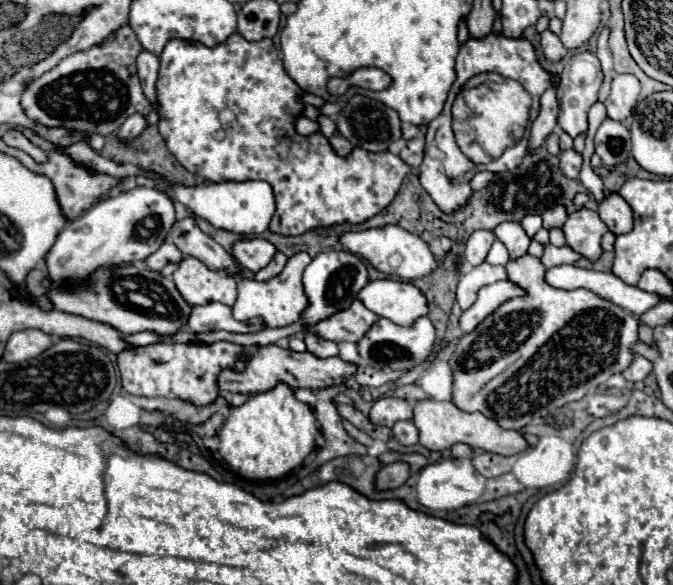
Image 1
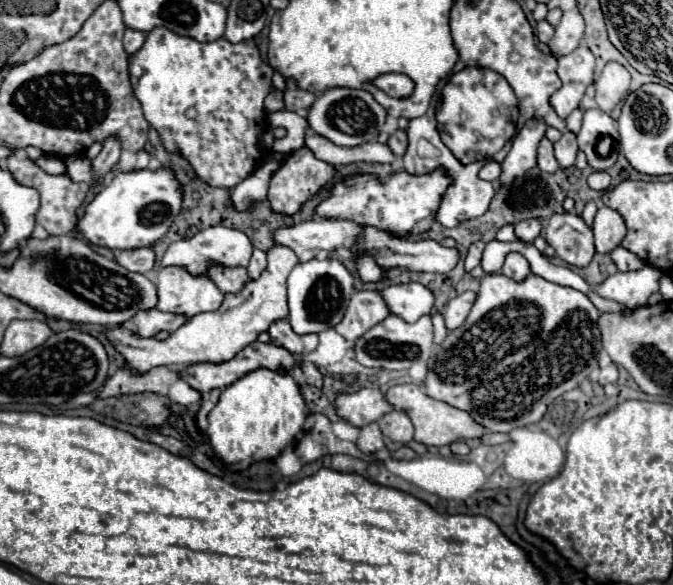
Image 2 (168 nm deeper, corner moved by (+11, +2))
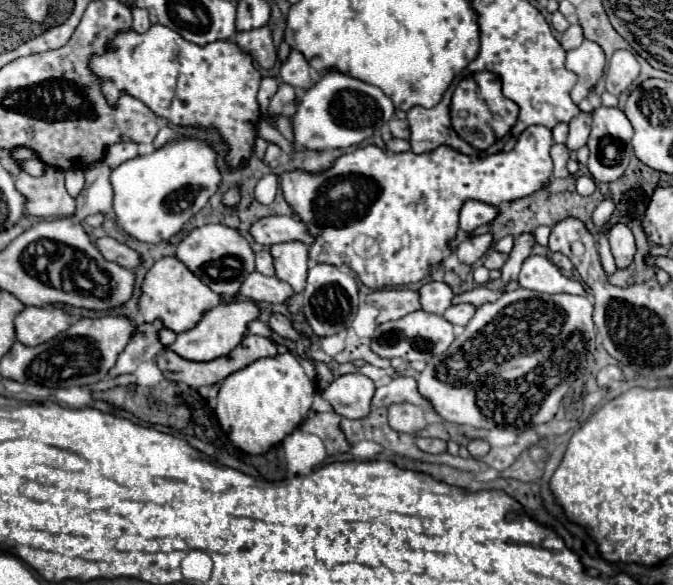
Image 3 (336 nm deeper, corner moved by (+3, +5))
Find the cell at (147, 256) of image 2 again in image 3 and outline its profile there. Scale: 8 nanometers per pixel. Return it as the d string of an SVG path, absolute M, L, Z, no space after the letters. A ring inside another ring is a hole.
M99 238L95 240L95 246L101 252L101 256L109 262L115 262L127 270L135 270L139 266L139 254L127 244L121 244L113 238Z

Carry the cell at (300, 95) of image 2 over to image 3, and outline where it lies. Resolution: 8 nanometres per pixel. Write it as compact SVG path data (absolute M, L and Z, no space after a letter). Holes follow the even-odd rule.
M291 50L287 60L281 64L281 80L297 88L299 92L309 88L309 84L313 84L309 76L309 62L299 50Z

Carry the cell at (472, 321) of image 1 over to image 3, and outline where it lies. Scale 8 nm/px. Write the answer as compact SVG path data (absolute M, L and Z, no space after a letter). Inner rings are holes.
M457 304L457 306L451 306L443 314L443 318L449 320L451 324L455 324L455 326L465 326L471 320L473 314L475 314L475 306L471 306L471 304Z

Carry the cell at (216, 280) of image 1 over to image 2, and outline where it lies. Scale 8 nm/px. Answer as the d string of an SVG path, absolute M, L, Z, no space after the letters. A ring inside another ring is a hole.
M163 267L157 275L159 311L183 313L193 317L205 311L217 311L223 293L207 275L193 275L185 267Z

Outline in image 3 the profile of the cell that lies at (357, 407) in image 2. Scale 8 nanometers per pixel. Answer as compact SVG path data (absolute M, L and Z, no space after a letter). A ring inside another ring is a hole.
M345 374L335 378L321 390L321 396L333 406L339 416L361 418L371 410L369 400L373 398L375 384L363 374Z

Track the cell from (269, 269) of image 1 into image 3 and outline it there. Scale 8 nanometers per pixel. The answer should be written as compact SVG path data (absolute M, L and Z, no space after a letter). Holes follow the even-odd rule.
M261 250L257 252L257 258L255 258L255 270L263 276L273 276L275 270L273 270L273 258L269 254L269 250Z

